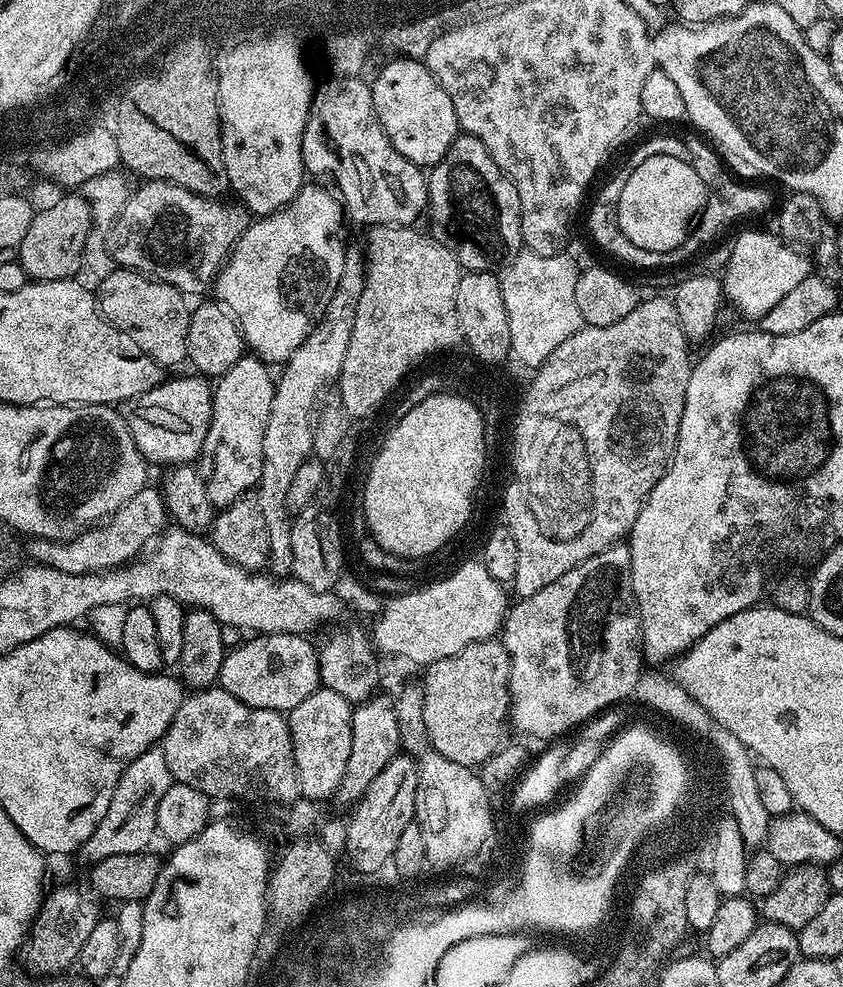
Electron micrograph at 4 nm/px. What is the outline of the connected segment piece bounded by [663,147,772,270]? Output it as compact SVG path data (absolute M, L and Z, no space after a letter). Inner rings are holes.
M711 147L708 148L704 149L703 152L697 151L692 160L695 169L698 170L698 178L701 178L702 184L707 188L707 202L687 239L675 247L674 250L663 252L666 270L676 268L678 264L692 257L701 248L702 244L710 243L734 222L757 211L762 212L768 209L772 202L771 194L764 188L738 187L729 172L724 168L723 159L719 156L719 153Z

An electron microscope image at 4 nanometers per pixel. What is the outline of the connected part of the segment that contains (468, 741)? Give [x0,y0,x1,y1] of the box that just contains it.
[422,638,511,766]

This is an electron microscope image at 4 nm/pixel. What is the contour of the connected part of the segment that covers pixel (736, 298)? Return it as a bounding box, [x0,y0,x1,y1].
[722,232,813,322]

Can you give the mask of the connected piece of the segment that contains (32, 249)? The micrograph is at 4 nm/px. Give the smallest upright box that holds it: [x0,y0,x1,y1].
[18,194,90,281]

